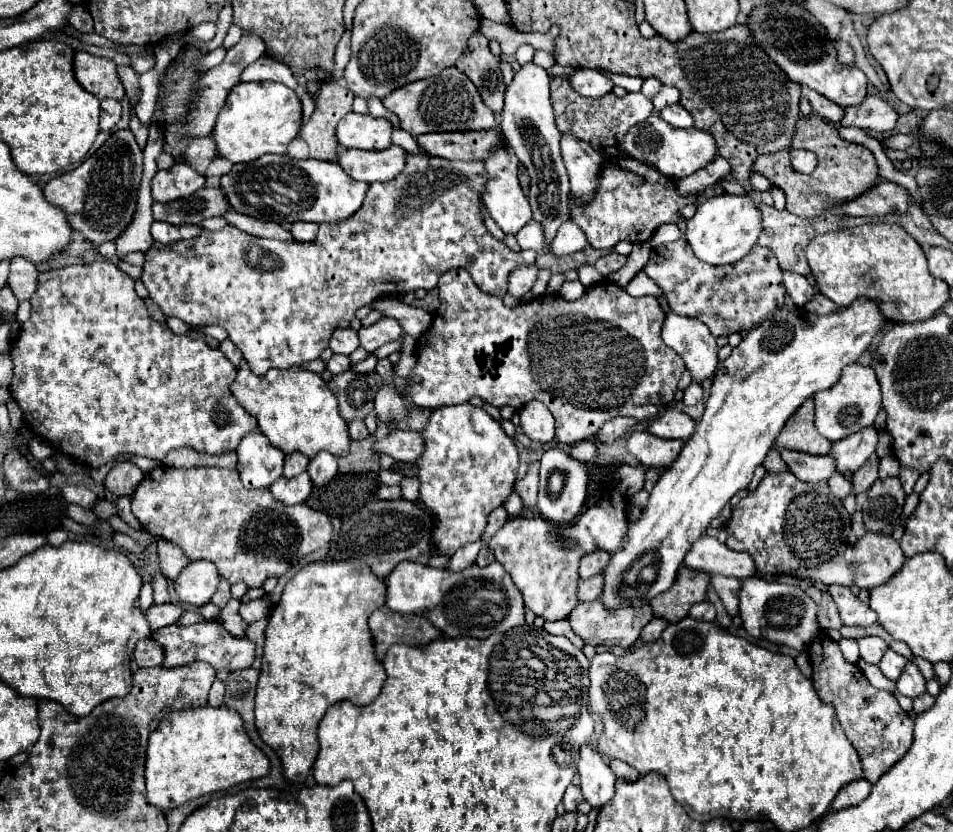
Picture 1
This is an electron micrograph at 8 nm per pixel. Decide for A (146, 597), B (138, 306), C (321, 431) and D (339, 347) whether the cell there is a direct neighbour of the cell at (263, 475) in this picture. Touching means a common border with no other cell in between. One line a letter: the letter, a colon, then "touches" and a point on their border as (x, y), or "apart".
A: apart
B: touches (243, 436)
C: touches (269, 441)
D: apart

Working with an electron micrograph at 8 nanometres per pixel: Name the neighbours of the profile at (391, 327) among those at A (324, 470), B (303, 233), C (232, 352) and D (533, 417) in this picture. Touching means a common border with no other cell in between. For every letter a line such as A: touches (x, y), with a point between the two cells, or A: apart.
A: apart
B: apart
C: apart
D: apart

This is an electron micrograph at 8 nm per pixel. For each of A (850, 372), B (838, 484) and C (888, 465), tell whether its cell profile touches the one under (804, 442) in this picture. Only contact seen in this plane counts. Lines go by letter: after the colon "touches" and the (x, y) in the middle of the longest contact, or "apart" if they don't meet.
A: touches (815, 426)
B: apart
C: apart

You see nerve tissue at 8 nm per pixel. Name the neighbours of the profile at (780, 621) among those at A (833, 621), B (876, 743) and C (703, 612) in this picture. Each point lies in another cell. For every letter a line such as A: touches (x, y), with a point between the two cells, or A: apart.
A: touches (815, 605)
B: touches (812, 639)
C: apart

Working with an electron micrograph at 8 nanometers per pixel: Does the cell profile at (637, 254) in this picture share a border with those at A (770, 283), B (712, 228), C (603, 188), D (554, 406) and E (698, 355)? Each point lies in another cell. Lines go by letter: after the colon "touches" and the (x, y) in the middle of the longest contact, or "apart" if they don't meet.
A: touches (647, 258)
B: apart
C: touches (641, 243)
D: touches (615, 283)
E: apart

